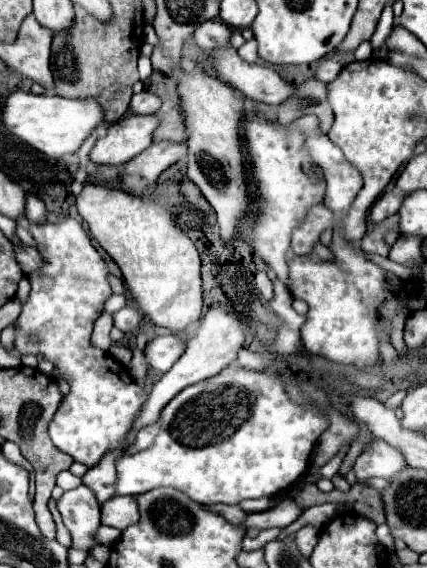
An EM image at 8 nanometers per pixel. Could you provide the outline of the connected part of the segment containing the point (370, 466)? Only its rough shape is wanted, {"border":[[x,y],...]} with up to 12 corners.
{"border":[[373,438],[353,472],[359,484],[407,468],[395,446]]}

